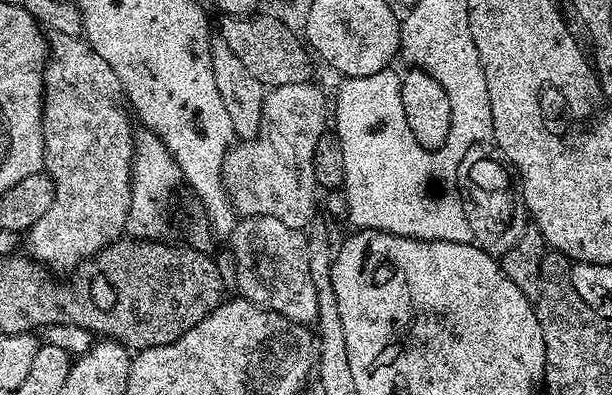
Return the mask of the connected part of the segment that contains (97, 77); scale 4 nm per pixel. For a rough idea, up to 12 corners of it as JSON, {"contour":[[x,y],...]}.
{"contour":[[49,39],[52,208],[25,253],[62,276],[127,233],[122,81],[89,42]]}

